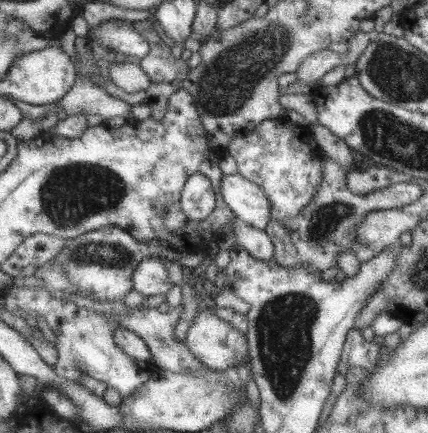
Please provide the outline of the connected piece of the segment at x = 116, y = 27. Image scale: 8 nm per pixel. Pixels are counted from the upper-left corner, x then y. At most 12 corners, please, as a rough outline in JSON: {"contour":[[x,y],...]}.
{"contour":[[132,23],[91,27],[88,39],[122,56],[142,58],[148,47]]}

